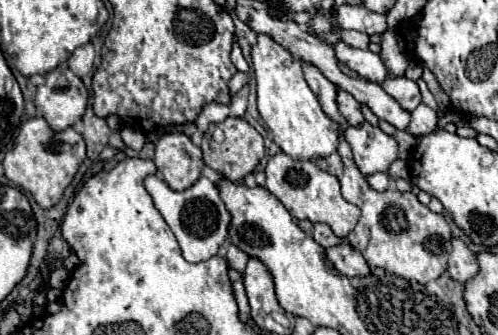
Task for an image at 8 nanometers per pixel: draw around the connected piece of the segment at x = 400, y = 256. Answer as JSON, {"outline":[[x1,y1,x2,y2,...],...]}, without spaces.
{"outline":[[303,63,305,81,311,87,311,91,317,95,323,111,339,125,339,147,337,153,341,155,341,161,345,165,341,181,341,193,349,203,355,203,359,209,363,209,363,217,357,223,357,227,349,233,349,237,337,237,330,227,323,223,314,224,313,239,323,248,332,247,339,243,351,243,355,249,359,249,369,263,369,267,381,267,387,269,399,277,415,279,419,283,427,283,431,279,439,279,441,273,447,269,447,257,451,251,451,229,447,221,429,211,429,207,421,205,413,193,399,193,395,189,387,189,383,193,373,191,373,187,367,183,367,177,361,175,357,165,353,163,351,147,347,145,343,133,347,129,347,121,343,121,343,115,339,113,339,105,335,105,335,85,321,75,321,71,313,65]]}

